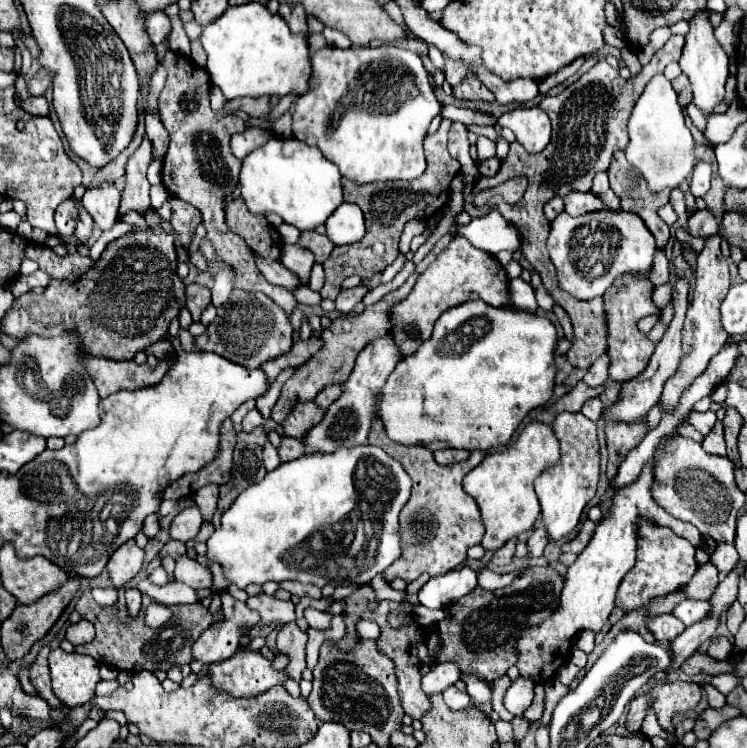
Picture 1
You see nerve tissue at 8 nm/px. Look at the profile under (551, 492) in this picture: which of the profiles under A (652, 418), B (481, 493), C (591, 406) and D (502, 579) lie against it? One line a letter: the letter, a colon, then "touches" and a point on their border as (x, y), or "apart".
A: apart
B: touches (547, 470)
C: touches (587, 417)
D: apart

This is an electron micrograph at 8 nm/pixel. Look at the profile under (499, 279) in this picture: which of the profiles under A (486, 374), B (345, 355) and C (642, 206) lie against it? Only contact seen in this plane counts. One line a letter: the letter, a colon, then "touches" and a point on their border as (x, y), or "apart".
A: touches (451, 308)
B: touches (413, 285)
C: apart

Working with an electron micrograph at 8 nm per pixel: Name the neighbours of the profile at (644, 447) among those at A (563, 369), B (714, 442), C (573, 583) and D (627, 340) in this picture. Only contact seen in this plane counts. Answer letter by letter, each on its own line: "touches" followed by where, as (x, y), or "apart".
A: apart
B: apart
C: touches (638, 473)
D: apart

